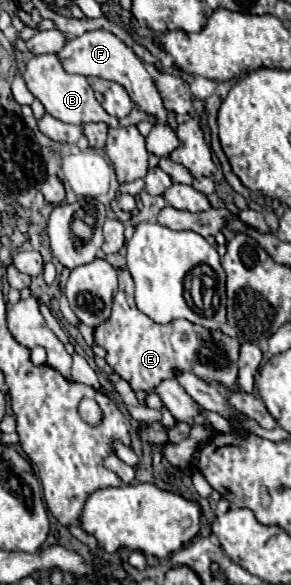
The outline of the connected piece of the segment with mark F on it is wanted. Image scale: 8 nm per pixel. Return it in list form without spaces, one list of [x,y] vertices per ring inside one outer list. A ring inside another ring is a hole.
[[[87,31],[81,37],[67,41],[65,47],[57,53],[57,57],[59,57],[59,61],[61,61],[61,65],[67,73],[79,73],[79,75],[85,75],[85,77],[95,75],[95,77],[103,77],[107,81],[121,83],[127,89],[129,97],[133,99],[133,103],[139,111],[155,117],[155,121],[159,125],[171,127],[173,131],[179,127],[177,115],[163,105],[163,99],[161,99],[147,67],[143,65],[143,61],[137,59],[137,55],[131,49],[127,49],[123,45],[123,41],[117,39],[115,35],[111,35],[109,31]]]

